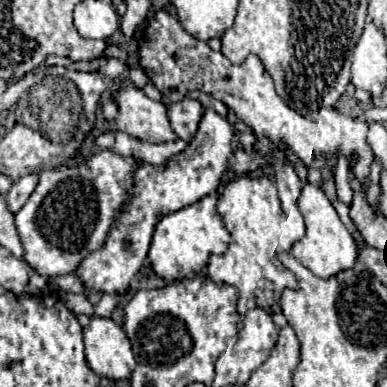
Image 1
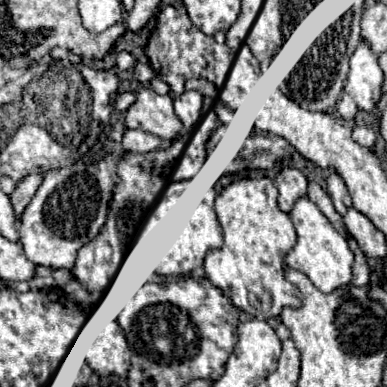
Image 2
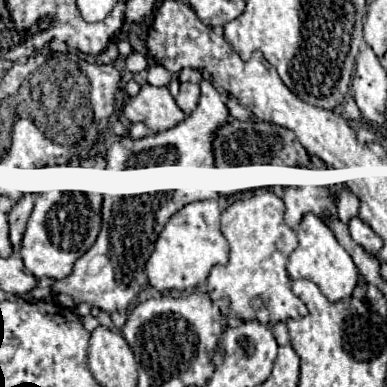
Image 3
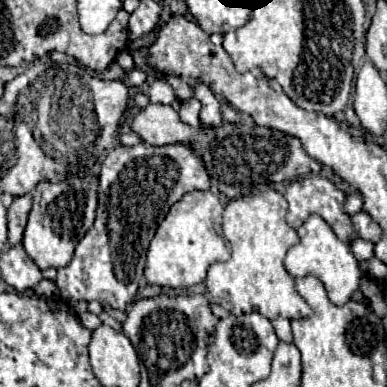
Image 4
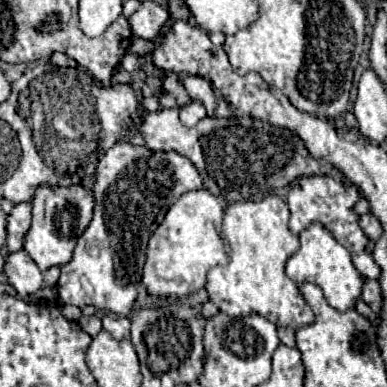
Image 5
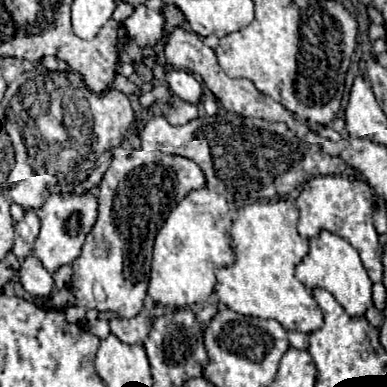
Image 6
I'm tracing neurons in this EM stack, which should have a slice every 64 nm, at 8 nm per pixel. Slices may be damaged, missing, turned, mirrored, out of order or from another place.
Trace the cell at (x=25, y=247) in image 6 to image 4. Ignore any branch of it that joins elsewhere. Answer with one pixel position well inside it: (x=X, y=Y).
(x=19, y=212)

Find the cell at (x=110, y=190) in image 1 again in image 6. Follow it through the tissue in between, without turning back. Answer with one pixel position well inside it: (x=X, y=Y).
(x=67, y=220)

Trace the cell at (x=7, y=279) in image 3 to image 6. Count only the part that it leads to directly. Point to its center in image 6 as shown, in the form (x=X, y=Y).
(x=39, y=282)

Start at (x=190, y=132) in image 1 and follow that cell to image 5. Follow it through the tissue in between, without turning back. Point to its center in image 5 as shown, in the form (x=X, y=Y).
(x=191, y=114)

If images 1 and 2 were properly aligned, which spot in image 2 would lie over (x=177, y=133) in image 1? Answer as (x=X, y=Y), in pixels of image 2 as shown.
(x=181, y=125)

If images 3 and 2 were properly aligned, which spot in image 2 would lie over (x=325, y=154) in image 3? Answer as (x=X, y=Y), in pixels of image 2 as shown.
(x=318, y=156)

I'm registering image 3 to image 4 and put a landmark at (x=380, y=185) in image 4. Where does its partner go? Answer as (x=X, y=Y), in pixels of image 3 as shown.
(x=380, y=190)

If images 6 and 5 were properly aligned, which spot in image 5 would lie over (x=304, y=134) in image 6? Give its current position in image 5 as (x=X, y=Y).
(x=313, y=133)

